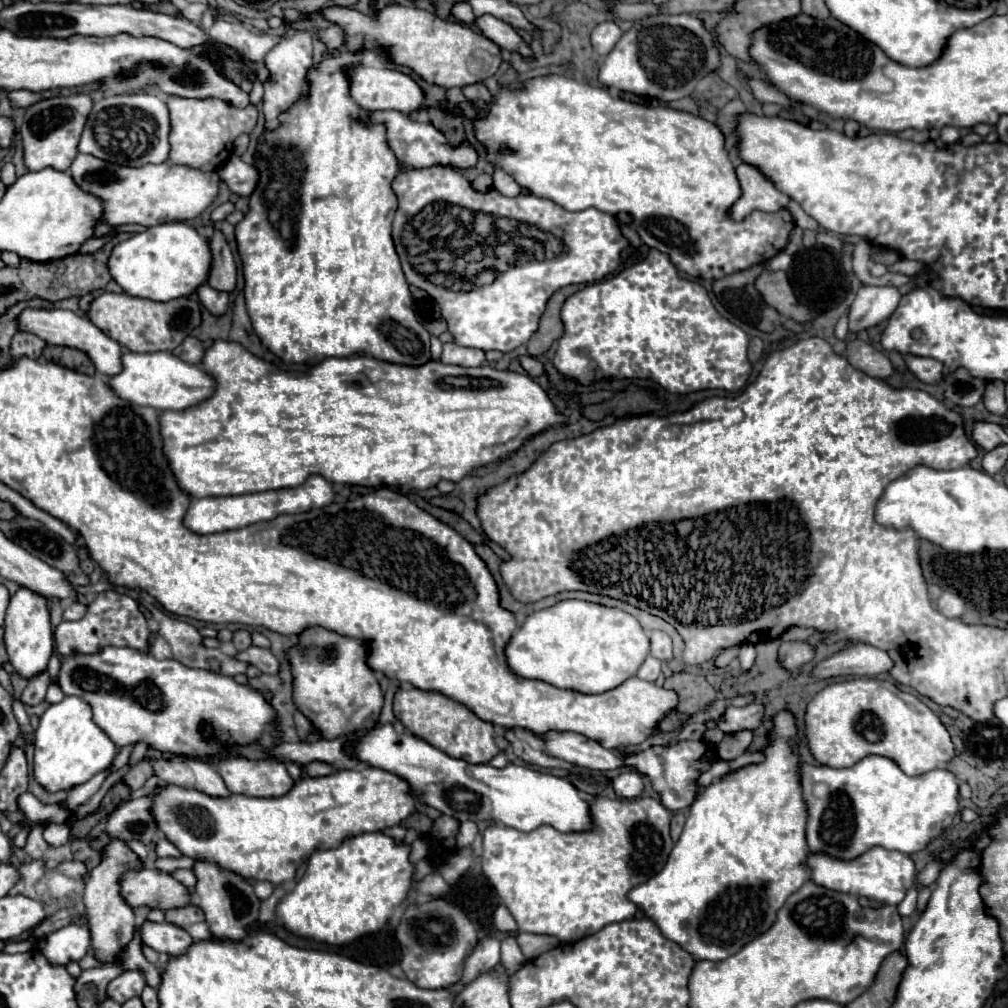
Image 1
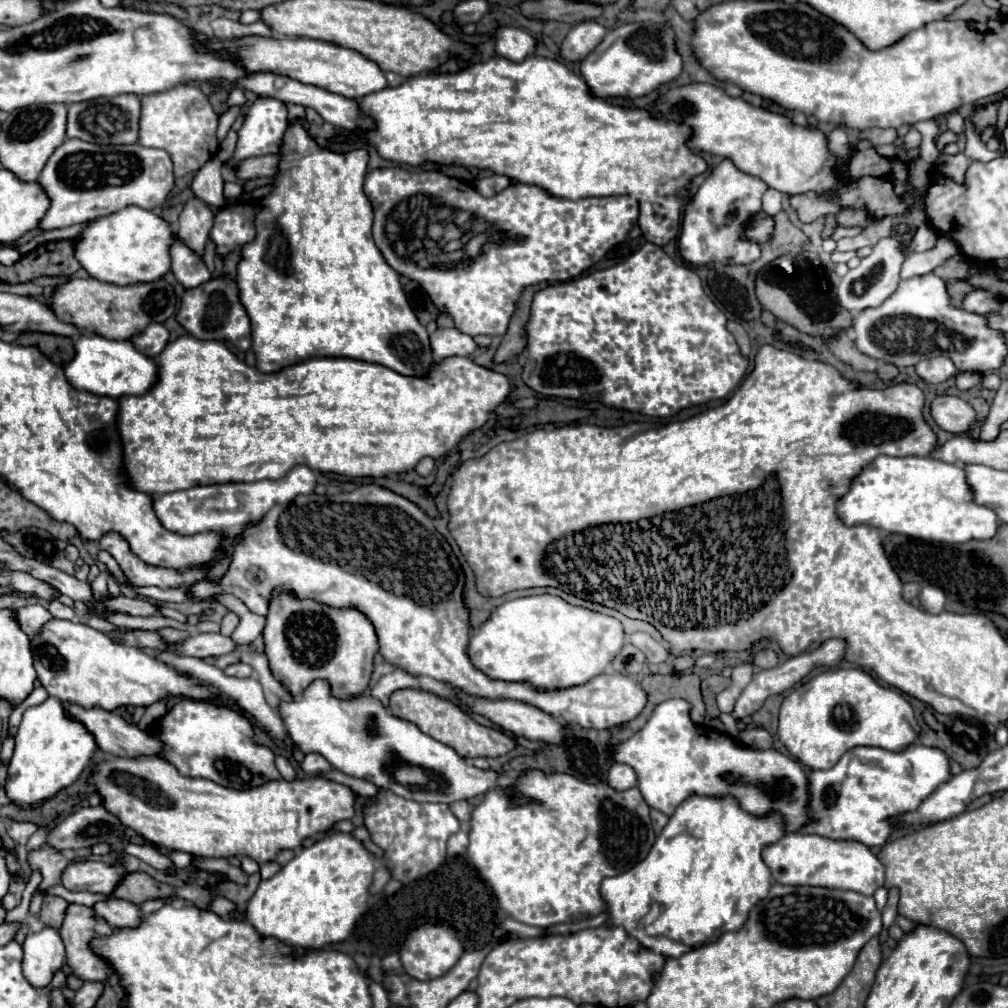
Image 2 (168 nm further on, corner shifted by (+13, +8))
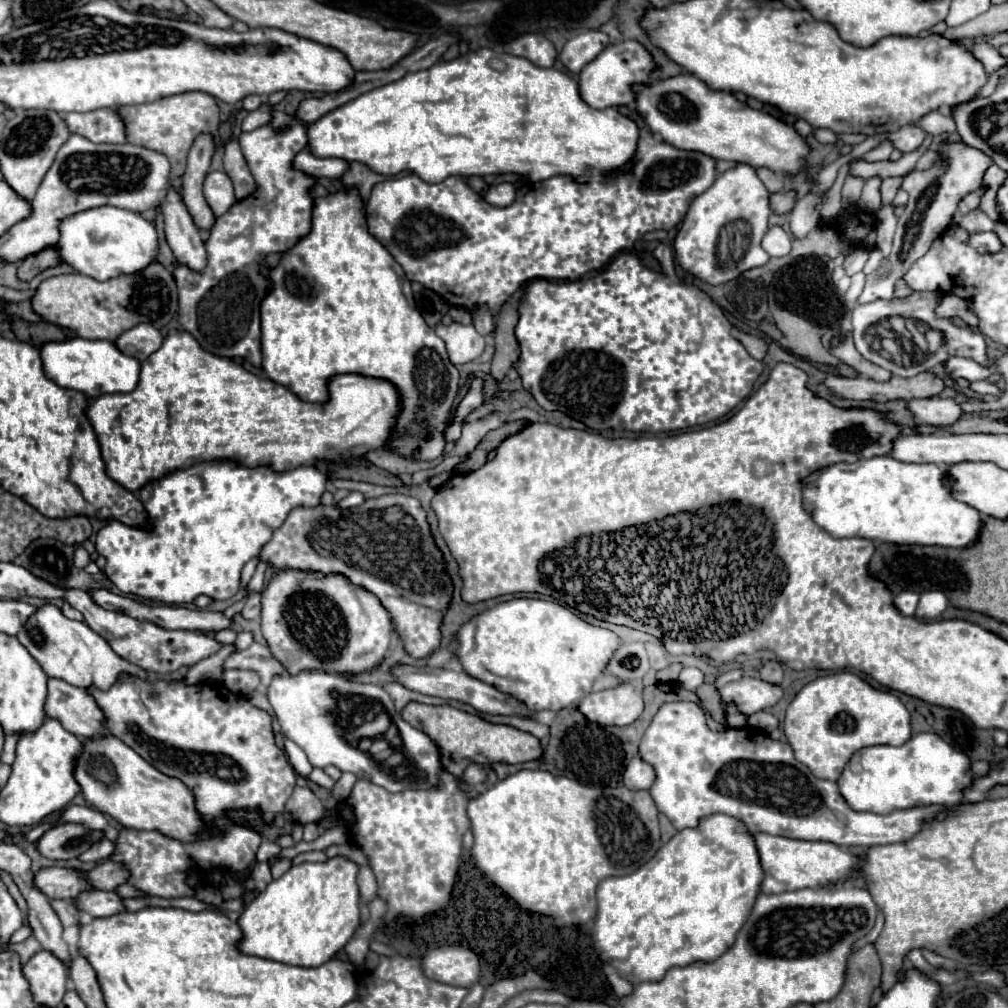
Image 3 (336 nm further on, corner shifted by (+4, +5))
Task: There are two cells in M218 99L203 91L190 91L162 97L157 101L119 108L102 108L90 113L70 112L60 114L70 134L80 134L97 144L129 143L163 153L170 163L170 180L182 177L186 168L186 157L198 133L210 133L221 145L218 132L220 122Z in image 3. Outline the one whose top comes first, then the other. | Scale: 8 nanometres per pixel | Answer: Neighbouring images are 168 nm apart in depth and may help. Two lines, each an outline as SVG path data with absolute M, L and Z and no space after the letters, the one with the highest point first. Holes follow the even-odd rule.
M190 91L178 95L162 97L157 101L140 105L126 105L116 108L116 113L125 124L126 142L163 153L170 163L170 180L182 177L186 168L186 157L193 146L193 140L198 133L210 133L216 138L216 144L221 145L218 132L220 122L218 99L203 91Z
M102 108L90 113L70 112L60 114L62 120L65 121L70 134L80 134L88 137L89 141L97 144L123 144L126 143L125 124L121 117L116 113L116 108Z

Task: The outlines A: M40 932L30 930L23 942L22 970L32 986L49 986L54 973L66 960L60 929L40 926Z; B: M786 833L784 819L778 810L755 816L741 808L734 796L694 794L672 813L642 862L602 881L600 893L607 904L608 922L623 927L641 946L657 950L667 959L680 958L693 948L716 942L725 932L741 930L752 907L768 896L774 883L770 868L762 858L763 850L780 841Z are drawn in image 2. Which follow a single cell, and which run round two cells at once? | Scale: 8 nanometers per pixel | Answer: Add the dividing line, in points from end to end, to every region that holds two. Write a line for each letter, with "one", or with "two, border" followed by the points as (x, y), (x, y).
A: one
B: one

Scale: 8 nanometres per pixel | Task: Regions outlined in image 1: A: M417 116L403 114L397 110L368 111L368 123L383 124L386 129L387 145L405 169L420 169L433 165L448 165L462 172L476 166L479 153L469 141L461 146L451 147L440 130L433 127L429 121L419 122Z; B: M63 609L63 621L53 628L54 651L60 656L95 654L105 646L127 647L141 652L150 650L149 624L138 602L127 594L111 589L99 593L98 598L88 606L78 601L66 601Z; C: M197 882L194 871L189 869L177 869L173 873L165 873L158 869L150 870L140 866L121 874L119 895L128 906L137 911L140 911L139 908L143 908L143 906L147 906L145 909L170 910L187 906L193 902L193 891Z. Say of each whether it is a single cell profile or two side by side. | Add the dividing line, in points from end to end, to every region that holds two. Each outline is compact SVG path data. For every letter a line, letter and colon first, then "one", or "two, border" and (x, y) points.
A: one
B: two, border (88, 606), (79, 619), (63, 621)
C: two, border (172, 873), (176, 879), (192, 891)

